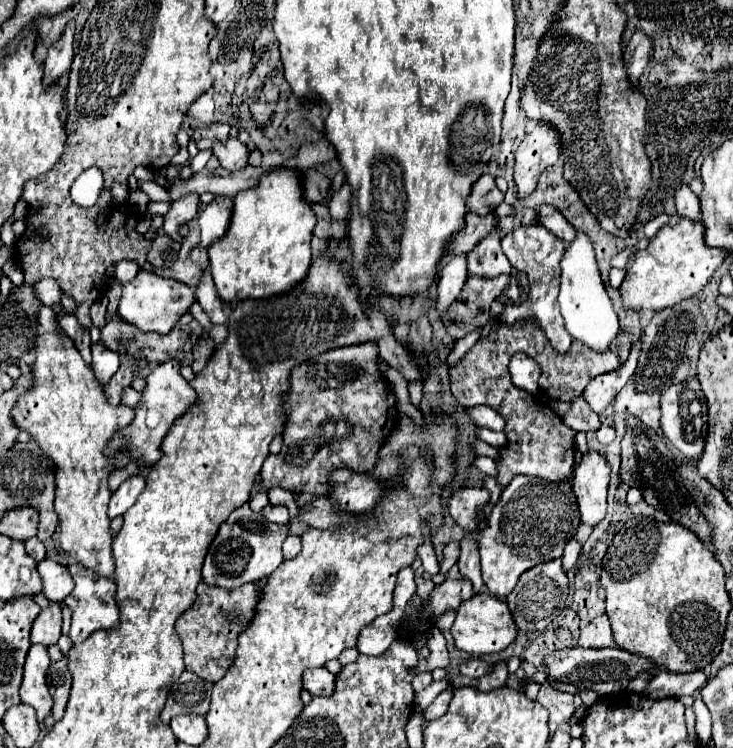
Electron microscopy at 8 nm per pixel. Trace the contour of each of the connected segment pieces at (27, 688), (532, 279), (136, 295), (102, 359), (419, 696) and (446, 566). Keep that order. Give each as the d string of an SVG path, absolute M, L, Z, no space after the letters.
M31 645L25 667L23 667L21 703L31 705L37 711L39 723L51 715L51 707L53 707L53 699L45 685L45 673L49 663L51 661L47 655L47 649L43 645Z
M527 225L527 227L517 227L513 233L509 233L501 241L501 245L503 245L503 253L511 261L513 269L517 269L519 273L525 273L529 277L529 299L521 305L504 304L500 320L509 326L516 320L535 317L539 321L541 329L545 331L545 335L549 337L551 345L559 353L569 351L573 337L569 337L569 333L565 329L565 323L563 323L561 311L559 311L559 303L557 303L559 275L561 275L559 263L561 263L561 253L565 251L565 243L559 237L553 237L553 233L549 233L547 229L541 229L541 225Z
M139 271L135 279L123 285L123 295L119 301L119 315L121 319L137 325L141 331L155 331L155 333L169 333L177 321L189 311L195 303L195 291L181 281L163 279L151 271Z
M101 341L91 345L91 353L93 353L91 367L93 367L93 373L95 373L97 381L101 385L109 383L109 379L119 369L119 357L117 357L117 353L109 353L109 349L105 349L105 345L101 345Z
M443 678L439 681L433 681L427 688L416 693L414 704L419 710L426 709L441 691L447 688L447 680Z
M451 541L445 549L443 549L443 561L441 561L441 571L439 573L447 573L455 563L457 563L457 557L459 557L459 543Z

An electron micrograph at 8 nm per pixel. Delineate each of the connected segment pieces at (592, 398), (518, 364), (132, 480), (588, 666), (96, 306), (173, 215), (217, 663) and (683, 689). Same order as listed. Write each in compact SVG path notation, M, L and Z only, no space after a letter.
M641 339L633 343L633 349L631 349L631 355L629 359L615 371L609 371L609 373L603 373L599 377L595 377L591 383L589 383L589 389L585 389L583 397L587 399L587 403L591 405L591 409L595 413L603 411L613 399L615 395L625 387L625 383L629 381L629 377L635 373L637 369L637 359L639 359L639 353L641 353Z
M515 353L511 363L509 363L509 373L511 373L511 379L513 383L531 393L531 395L539 395L539 385L537 385L537 379L539 379L539 365L537 361L533 361L529 355L525 353Z
M131 475L125 483L121 483L121 487L117 489L117 493L111 497L109 501L109 519L115 519L119 515L123 515L139 497L139 493L145 489L145 479L141 475Z
M571 647L571 649L559 649L555 653L549 653L545 657L547 667L547 679L551 681L553 689L567 691L567 693L581 693L585 689L591 689L599 695L613 695L619 691L625 691L629 681L641 673L649 671L655 673L655 665L649 663L649 659L641 655L627 653L619 647L607 647L607 649L583 649L583 647Z
M101 295L93 305L91 305L91 311L89 311L89 315L91 315L91 321L93 321L93 325L95 327L103 327L105 325L105 313L107 313L107 297L105 295Z
M185 195L185 197L181 197L179 201L175 201L171 205L169 213L165 215L165 225L163 227L167 227L167 223L177 225L177 221L185 223L185 221L193 219L193 213L197 213L197 205L199 205L199 195Z
M205 583L197 587L197 601L175 623L175 633L183 645L183 657L185 657L187 671L197 673L201 679L209 683L217 683L227 673L235 657L237 635L253 619L257 597L259 597L257 583L249 583L233 591L217 589L215 585L209 587Z
M661 671L659 675L655 675L647 689L645 695L653 697L653 699L661 699L661 697L679 697L679 695L693 695L697 689L701 689L707 683L705 675L701 671L697 673L669 673L669 671Z

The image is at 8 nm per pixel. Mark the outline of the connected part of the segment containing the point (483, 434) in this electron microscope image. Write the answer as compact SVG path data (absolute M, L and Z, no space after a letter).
M479 429L479 439L489 443L495 449L505 449L507 447L507 437L501 431L497 433L497 431L491 431L491 429Z

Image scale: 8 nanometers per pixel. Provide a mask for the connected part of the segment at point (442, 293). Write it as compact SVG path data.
M453 255L443 267L441 279L437 283L437 311L439 315L457 299L461 285L465 283L465 257Z

